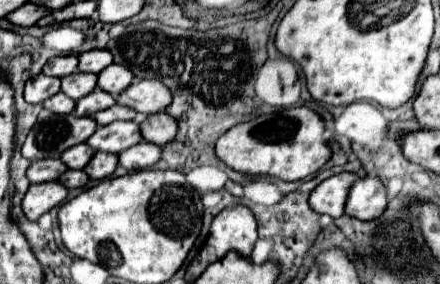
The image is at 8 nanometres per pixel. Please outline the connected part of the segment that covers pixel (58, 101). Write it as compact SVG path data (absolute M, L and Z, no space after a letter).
M57 93L57 95L49 97L47 101L43 101L43 109L49 109L53 113L63 115L63 113L71 113L75 109L75 101L63 93Z

